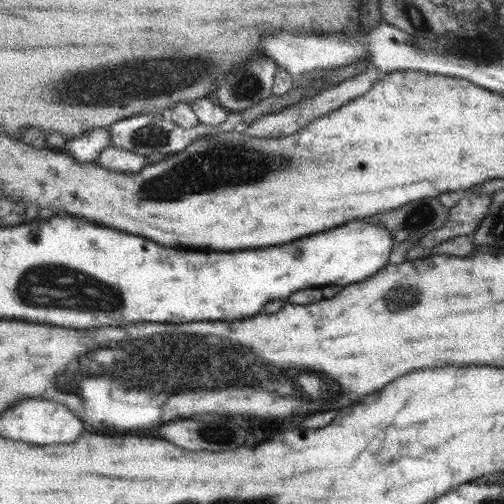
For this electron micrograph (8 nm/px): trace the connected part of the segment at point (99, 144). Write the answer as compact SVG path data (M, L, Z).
M98 127L68 140L63 151L76 157L79 163L96 163L108 144L111 144L111 130L109 127Z

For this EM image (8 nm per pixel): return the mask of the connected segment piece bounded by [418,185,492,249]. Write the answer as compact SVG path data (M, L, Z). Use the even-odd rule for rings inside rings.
M481 185L473 186L466 191L459 191L460 200L454 207L448 208L449 217L443 227L424 234L418 241L418 246L431 249L454 237L474 234L480 221L486 216L492 194L476 193Z

